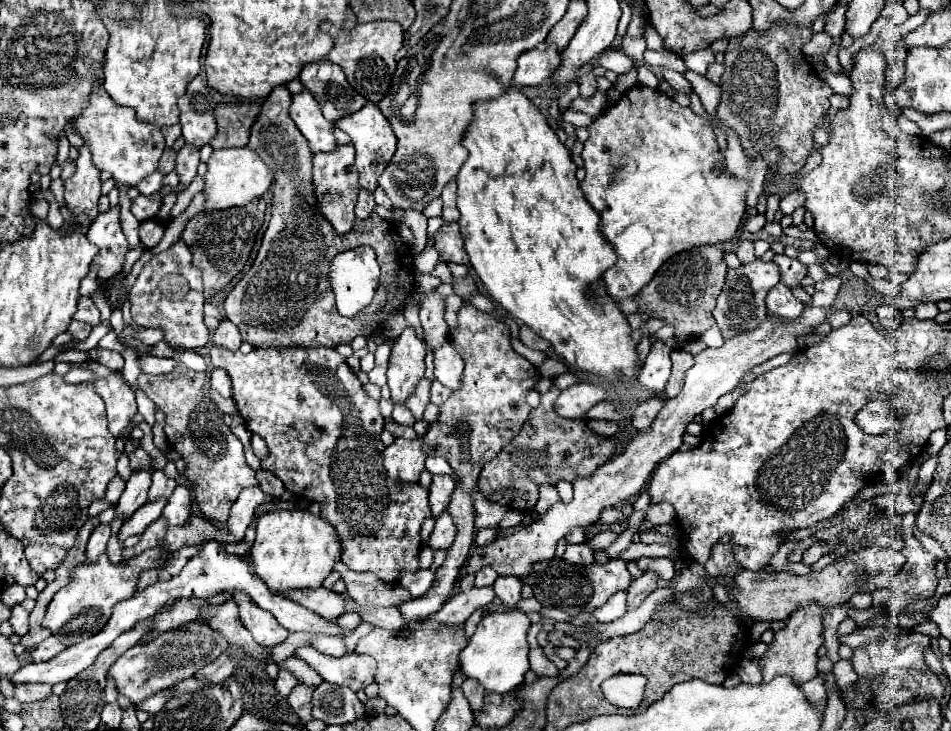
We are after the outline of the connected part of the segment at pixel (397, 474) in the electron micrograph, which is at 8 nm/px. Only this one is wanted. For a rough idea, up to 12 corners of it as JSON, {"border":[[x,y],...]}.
{"border":[[420,436],[396,438],[384,450],[388,474],[418,482],[426,454]]}

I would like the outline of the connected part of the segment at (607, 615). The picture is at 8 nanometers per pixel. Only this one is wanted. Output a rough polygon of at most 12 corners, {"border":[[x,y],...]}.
{"border":[[627,591],[614,594],[594,610],[598,622],[612,622],[626,612]]}

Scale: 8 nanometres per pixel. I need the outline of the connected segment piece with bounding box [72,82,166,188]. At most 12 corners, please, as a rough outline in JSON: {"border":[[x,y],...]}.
{"border":[[98,82],[72,122],[94,164],[136,188],[158,168],[162,130]]}

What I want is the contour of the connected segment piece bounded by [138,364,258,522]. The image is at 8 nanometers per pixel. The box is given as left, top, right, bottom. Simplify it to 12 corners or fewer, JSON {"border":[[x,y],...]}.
{"border":[[184,364],[140,374],[200,512],[226,522],[256,486],[244,448]]}

